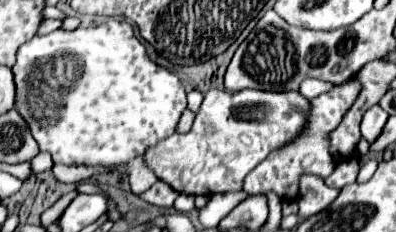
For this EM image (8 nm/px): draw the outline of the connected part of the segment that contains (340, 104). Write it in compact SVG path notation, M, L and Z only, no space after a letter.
M351 78L351 80L343 82L339 88L333 88L331 92L325 92L325 94L317 96L315 100L311 100L309 126L301 134L301 138L293 140L289 146L283 146L281 150L275 150L273 154L269 154L269 158L265 158L265 162L255 166L249 172L249 176L245 178L243 190L249 196L275 192L281 200L291 202L291 200L295 200L299 196L299 180L301 180L303 174L315 174L315 176L327 178L333 172L333 168L335 168L333 160L331 160L331 154L329 154L329 146L327 146L329 144L327 134L337 128L337 124L341 122L341 118L347 112L347 108L355 102L359 90L361 90L359 80Z

